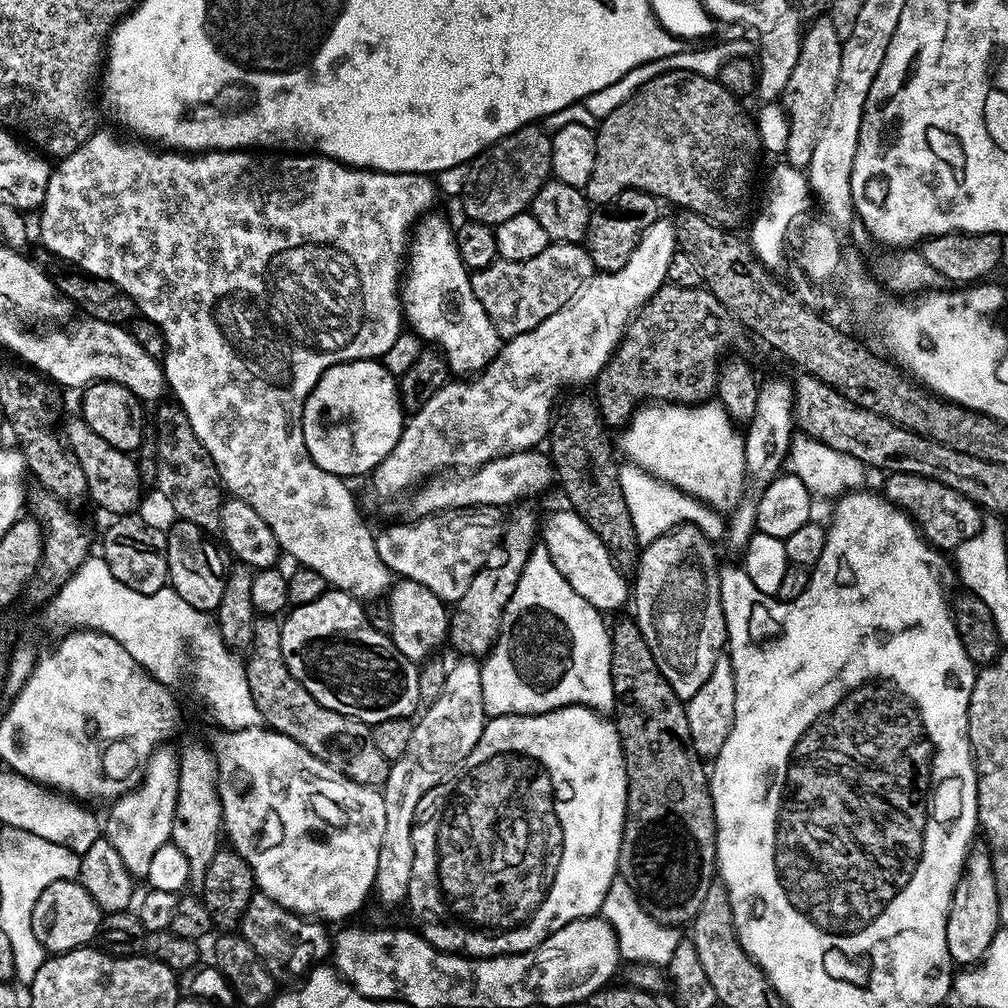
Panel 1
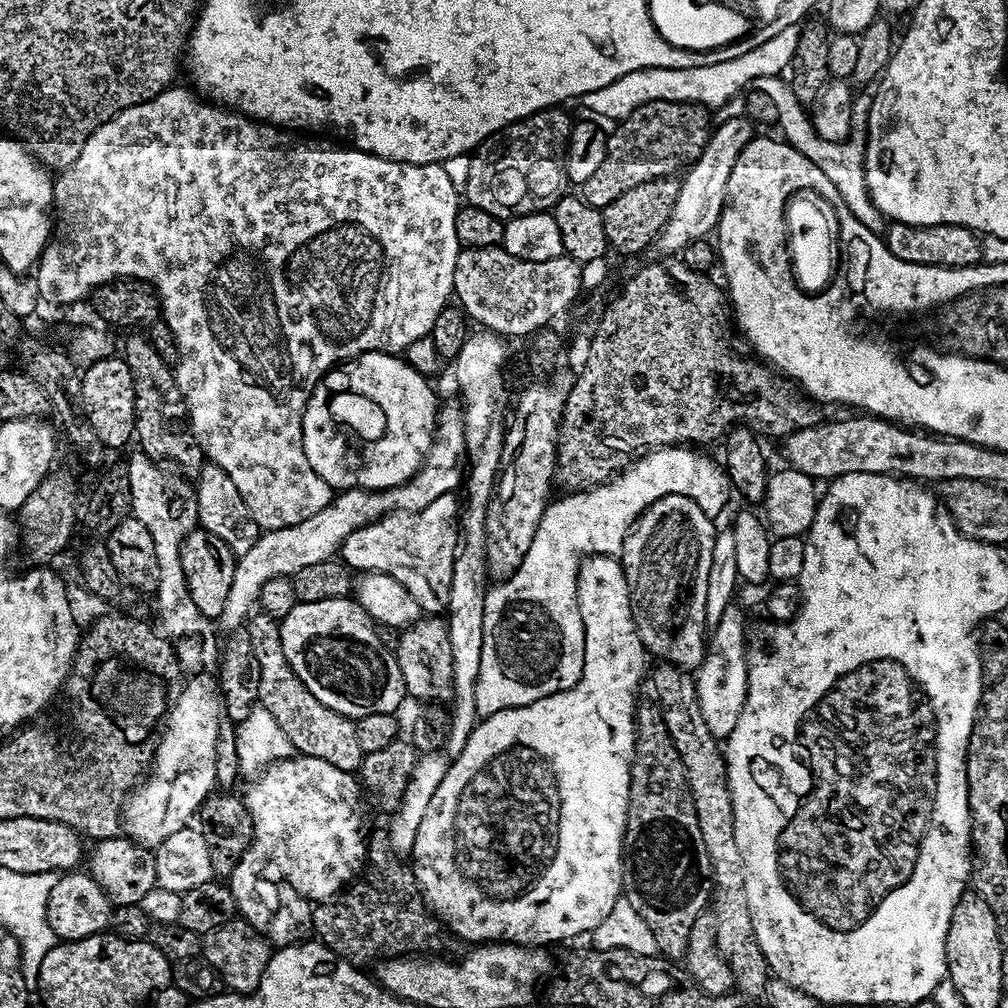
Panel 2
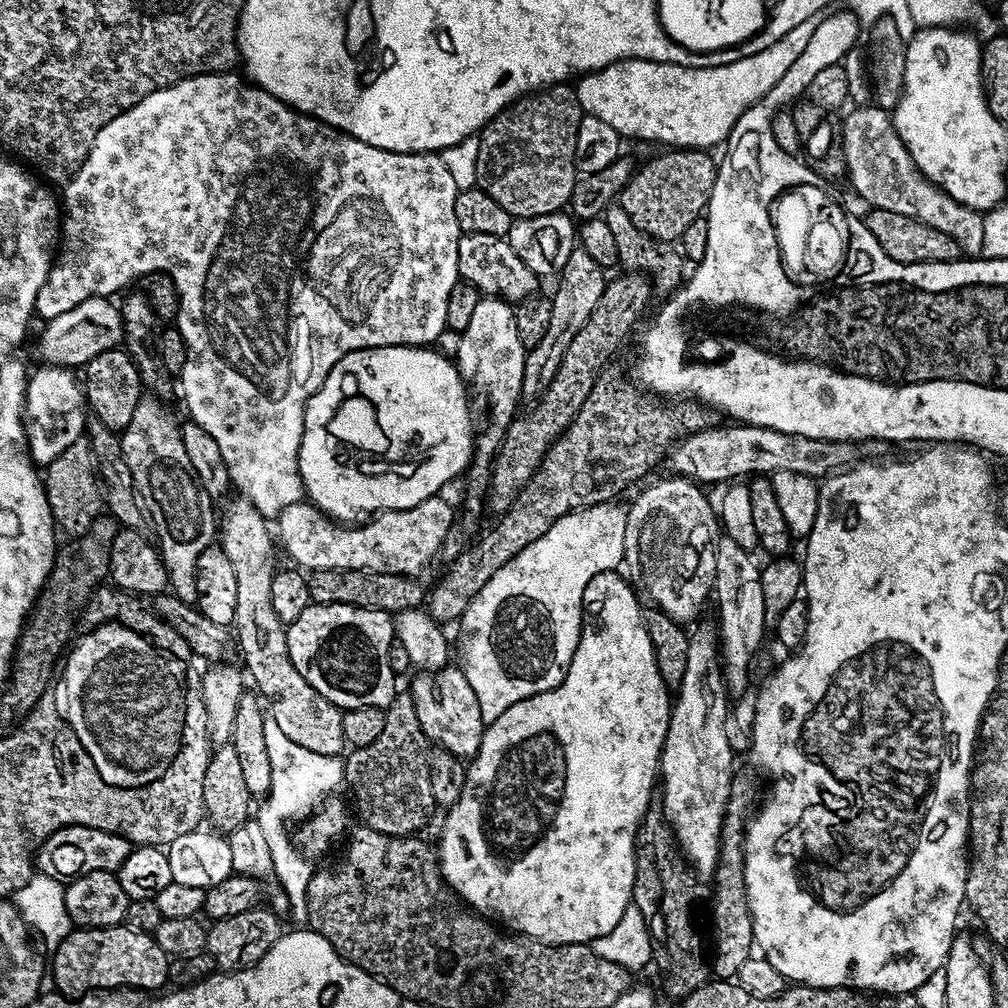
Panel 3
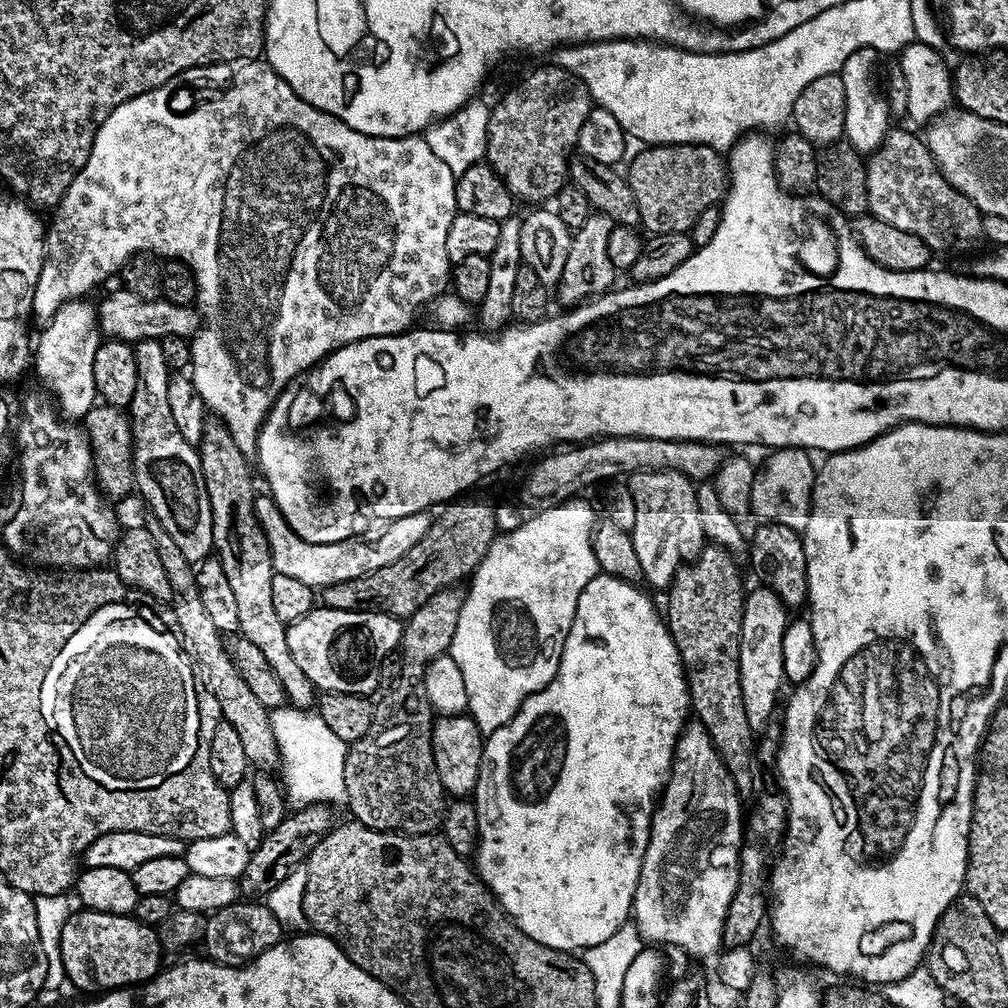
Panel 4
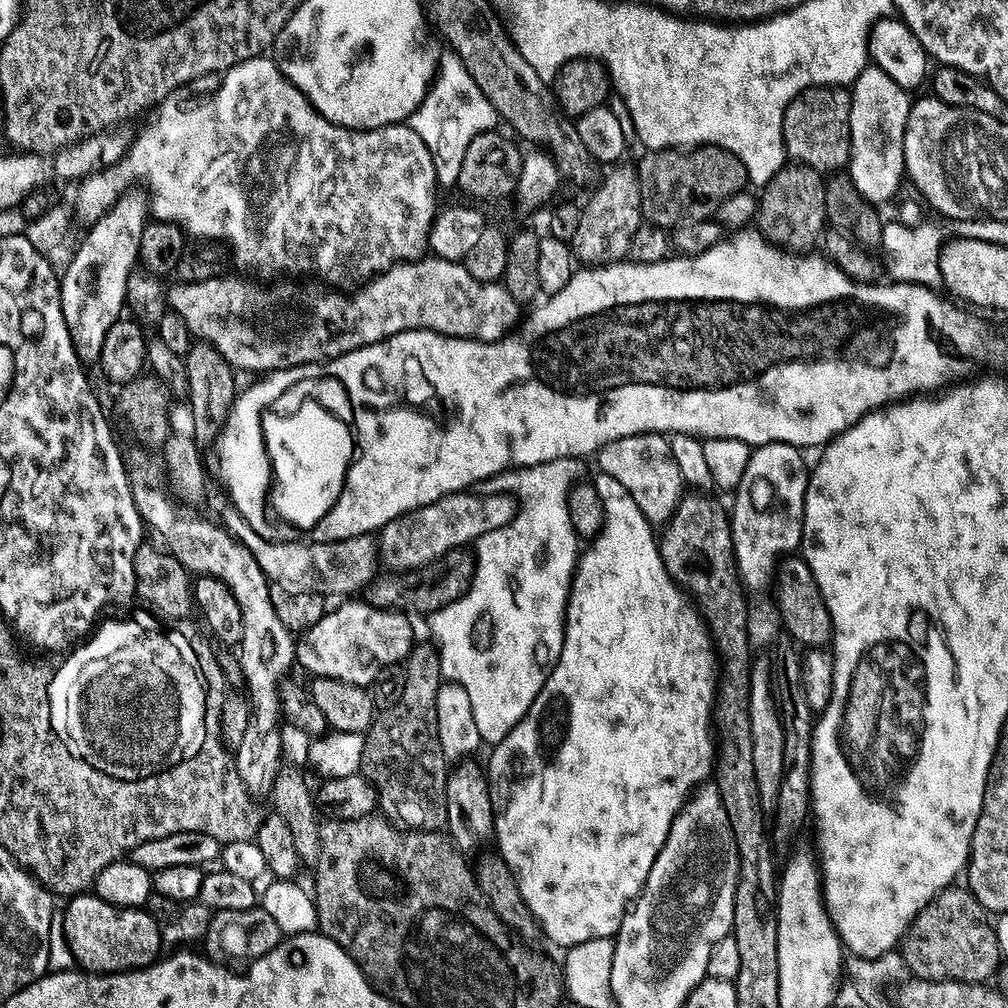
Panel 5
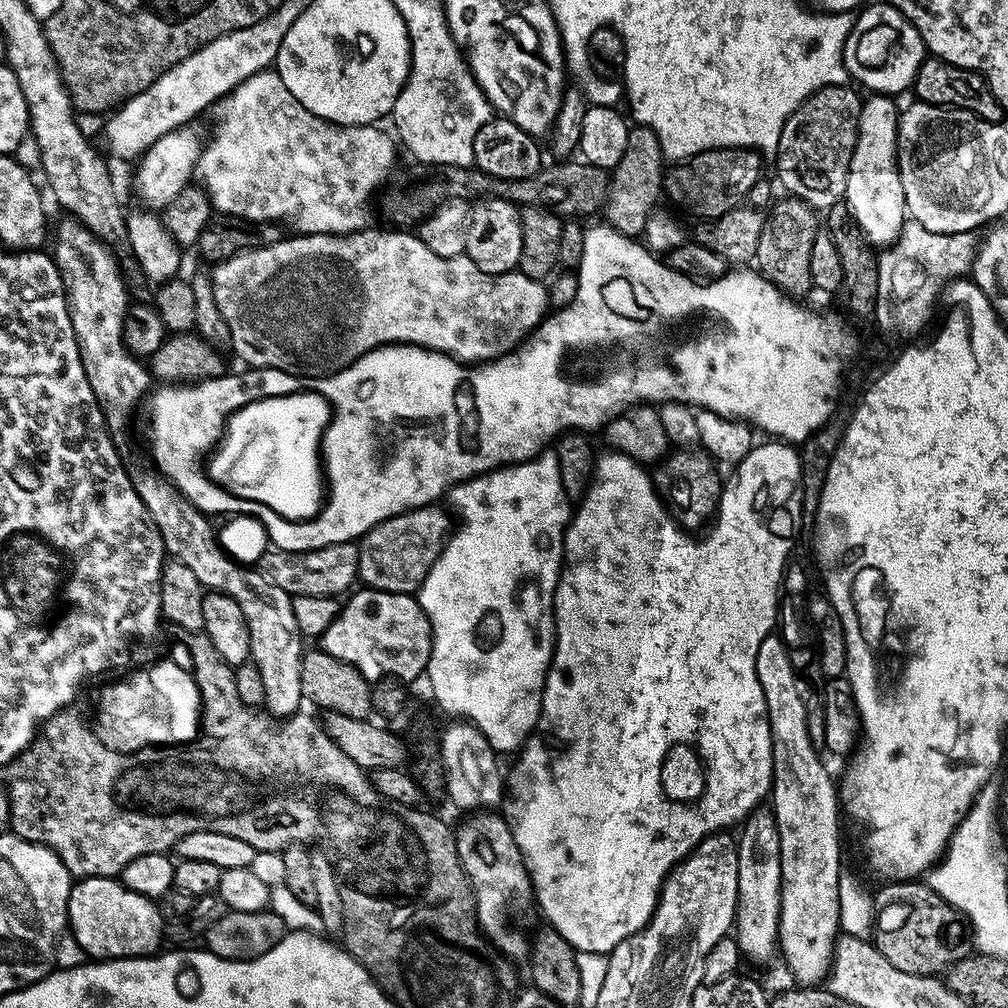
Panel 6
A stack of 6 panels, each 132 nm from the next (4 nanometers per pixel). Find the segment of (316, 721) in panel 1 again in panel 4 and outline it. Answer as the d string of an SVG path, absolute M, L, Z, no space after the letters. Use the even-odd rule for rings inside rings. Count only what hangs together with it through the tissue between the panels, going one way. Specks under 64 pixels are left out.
M219 422L205 423L198 451L212 511L212 547L234 590L234 599L238 605L239 635L245 636L254 642L254 646L258 646L258 650L262 650L266 662L270 662L270 670L274 670L274 674L278 674L278 682L282 682L287 703L294 708L311 709L317 703L318 690L310 678L302 674L298 662L294 662L294 654L290 654L290 646L286 642L287 627L274 610L274 593L270 590L274 571L272 555L256 517L258 489L252 485L249 457L238 450L238 442L230 438L230 430L226 430L226 426Z

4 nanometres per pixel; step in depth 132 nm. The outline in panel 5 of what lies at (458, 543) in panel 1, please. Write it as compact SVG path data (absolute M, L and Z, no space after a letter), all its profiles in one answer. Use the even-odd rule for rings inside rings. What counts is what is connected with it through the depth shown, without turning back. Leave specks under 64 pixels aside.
M231 502L225 504L218 517L219 523L231 536L245 544L250 554L254 554L258 566L262 566L272 584L282 586L286 590L306 590L331 598L331 596L344 596L347 592L359 593L367 588L377 575L378 544L371 535L317 544L299 540L267 540L249 526L235 504Z

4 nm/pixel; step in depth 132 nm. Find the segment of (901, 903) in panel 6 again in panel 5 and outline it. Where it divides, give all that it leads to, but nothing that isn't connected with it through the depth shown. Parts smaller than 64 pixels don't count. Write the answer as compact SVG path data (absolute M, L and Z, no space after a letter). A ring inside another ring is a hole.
M949 886L939 892L918 913L902 937L904 967L917 980L961 980L963 984L982 984L995 977L1002 963L996 929L989 917L967 887L956 887Z

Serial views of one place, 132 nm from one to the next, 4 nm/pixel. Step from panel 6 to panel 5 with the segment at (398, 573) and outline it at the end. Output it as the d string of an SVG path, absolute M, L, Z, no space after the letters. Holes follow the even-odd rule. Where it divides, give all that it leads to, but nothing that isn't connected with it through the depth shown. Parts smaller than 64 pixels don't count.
M476 490L451 492L438 502L430 502L413 512L403 512L391 520L378 533L378 560L385 569L409 572L426 566L447 552L455 552L465 546L475 545L490 530L506 526L516 516L518 501L506 492L485 491L479 496Z

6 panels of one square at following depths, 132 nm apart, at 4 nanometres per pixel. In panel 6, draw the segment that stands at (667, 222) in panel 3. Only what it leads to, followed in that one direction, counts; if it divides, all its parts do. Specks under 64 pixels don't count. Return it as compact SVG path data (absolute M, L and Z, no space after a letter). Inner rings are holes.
M711 148L691 156L689 160L676 162L664 173L663 195L669 196L680 208L685 208L692 216L700 216L701 221L713 220L726 214L731 208L741 207L748 199L750 186L762 179L760 172L761 153L754 148Z

